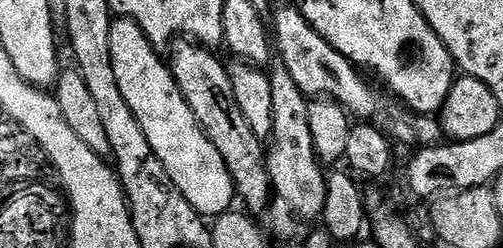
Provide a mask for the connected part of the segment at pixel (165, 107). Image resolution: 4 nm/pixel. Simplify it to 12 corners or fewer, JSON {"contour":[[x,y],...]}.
{"contour":[[114,19],[116,85],[176,189],[231,210],[224,157],[136,21]]}

